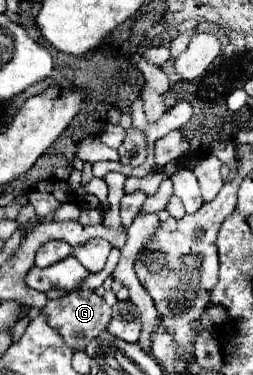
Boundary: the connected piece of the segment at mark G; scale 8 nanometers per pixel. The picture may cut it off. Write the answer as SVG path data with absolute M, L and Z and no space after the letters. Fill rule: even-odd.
M70 291L68 295L48 301L48 305L42 309L42 313L48 317L48 325L58 329L60 335L64 337L64 341L72 347L72 349L86 349L86 345L96 339L106 325L110 323L110 307L106 305L106 301L102 297L98 297L94 291Z

